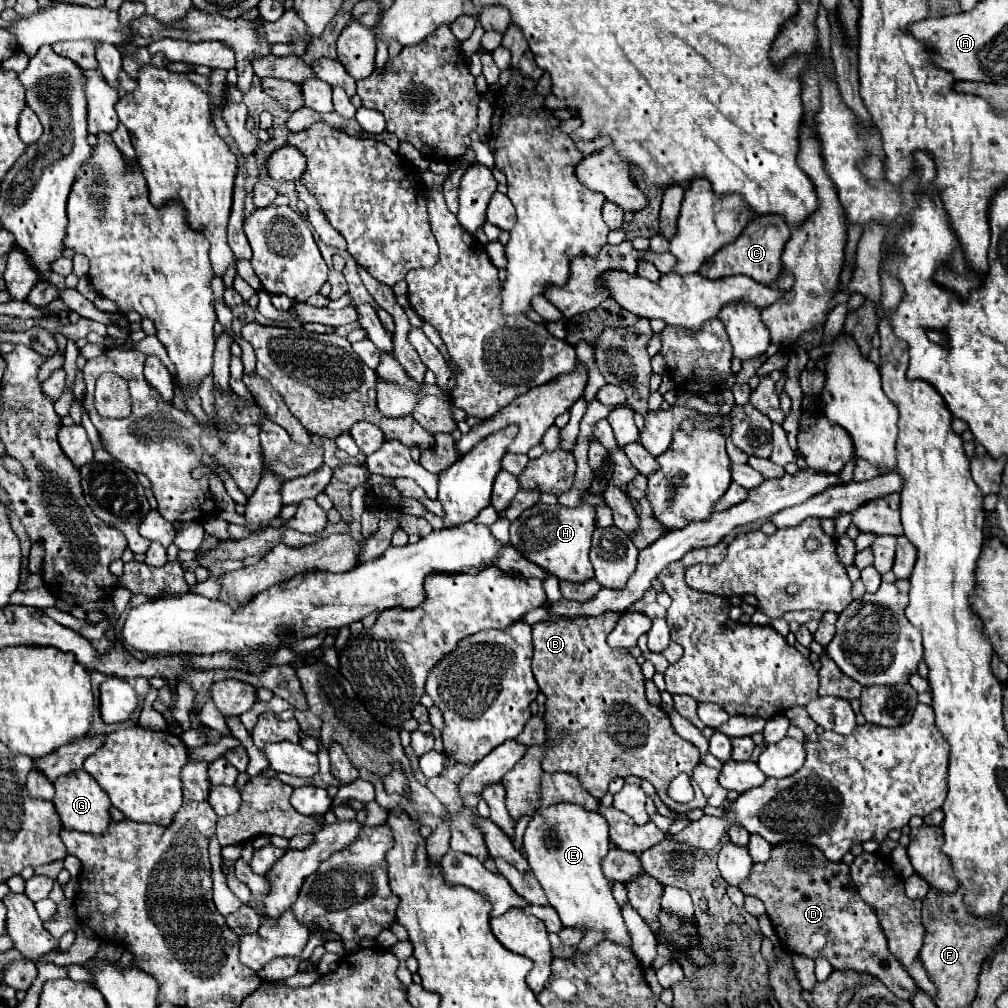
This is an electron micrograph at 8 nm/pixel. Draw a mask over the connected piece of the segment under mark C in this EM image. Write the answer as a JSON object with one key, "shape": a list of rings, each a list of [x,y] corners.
{"shape":[[[773,214],[755,216],[753,220],[749,220],[749,224],[745,226],[743,234],[735,242],[731,242],[725,248],[721,248],[709,262],[705,262],[701,266],[699,274],[703,278],[711,278],[711,280],[743,274],[743,276],[753,278],[759,284],[769,286],[781,274],[781,252],[783,252],[787,240],[789,240],[789,236],[791,236],[791,230],[785,224],[783,216],[777,216],[777,214],[775,216]]]}

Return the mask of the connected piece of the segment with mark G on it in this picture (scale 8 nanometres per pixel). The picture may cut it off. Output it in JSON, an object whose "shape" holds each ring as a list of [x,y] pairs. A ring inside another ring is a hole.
{"shape":[[[75,770],[67,776],[61,776],[55,780],[55,810],[61,818],[63,828],[67,830],[79,830],[79,832],[89,832],[89,834],[103,834],[107,832],[107,826],[111,822],[109,816],[109,808],[111,802],[105,794],[105,790],[101,790],[101,786],[85,772],[85,770]]]}

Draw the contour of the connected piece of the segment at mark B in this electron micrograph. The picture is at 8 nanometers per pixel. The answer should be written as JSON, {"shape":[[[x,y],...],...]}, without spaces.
{"shape":[[[607,612],[593,618],[551,618],[532,626],[532,643],[535,652],[532,657],[532,672],[545,694],[545,724],[547,724],[547,748],[543,756],[543,772],[573,772],[581,784],[595,796],[603,798],[607,786],[615,776],[639,776],[649,780],[663,804],[675,814],[687,814],[693,808],[703,808],[707,800],[703,792],[695,788],[695,798],[687,804],[677,804],[667,796],[667,788],[681,772],[691,774],[699,764],[699,750],[675,734],[667,712],[659,706],[651,706],[645,698],[645,678],[641,666],[625,648],[611,648],[607,644],[609,632],[619,620],[619,612]]]}

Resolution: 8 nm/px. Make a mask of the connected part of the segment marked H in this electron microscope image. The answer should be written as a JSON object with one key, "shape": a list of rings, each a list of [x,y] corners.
{"shape":[[[579,502],[575,508],[567,508],[561,504],[533,504],[527,508],[515,522],[511,522],[511,546],[519,550],[527,560],[545,568],[549,574],[559,580],[583,582],[593,578],[591,562],[589,562],[589,546],[591,534],[597,528],[597,512],[587,502]]]}

